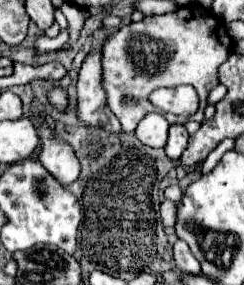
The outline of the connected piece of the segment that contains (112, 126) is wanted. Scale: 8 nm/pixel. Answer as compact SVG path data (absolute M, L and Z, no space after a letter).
M102 45L92 49L82 63L78 75L78 117L90 127L100 127L110 133L120 133L120 121L106 107L106 93L102 87Z

